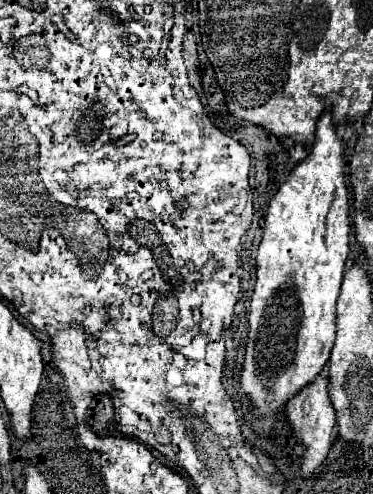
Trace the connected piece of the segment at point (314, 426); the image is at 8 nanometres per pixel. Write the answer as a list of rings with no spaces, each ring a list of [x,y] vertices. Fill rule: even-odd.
[[[316,376],[316,380],[308,386],[304,386],[294,400],[290,400],[286,404],[286,412],[292,424],[294,434],[302,440],[302,444],[306,446],[306,454],[302,460],[302,474],[310,476],[326,458],[330,446],[332,446],[332,436],[334,436],[334,428],[336,428],[336,412],[332,408],[332,400],[330,400],[330,378],[328,376]]]

